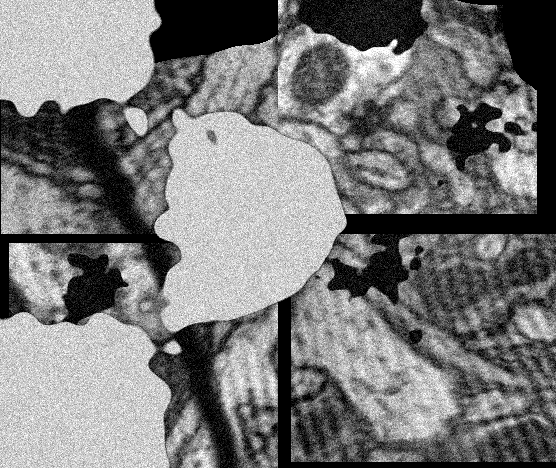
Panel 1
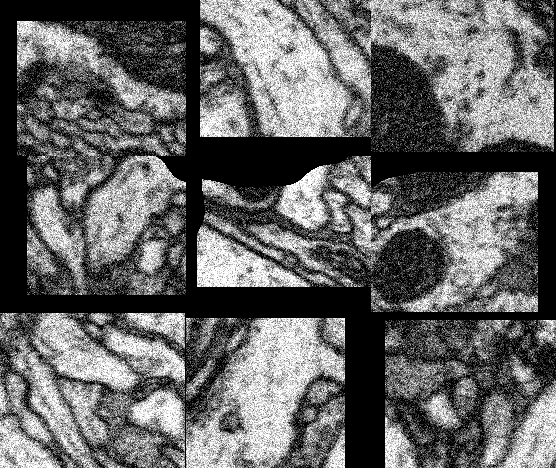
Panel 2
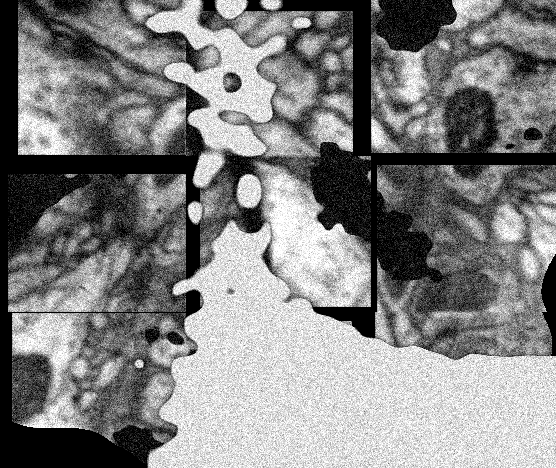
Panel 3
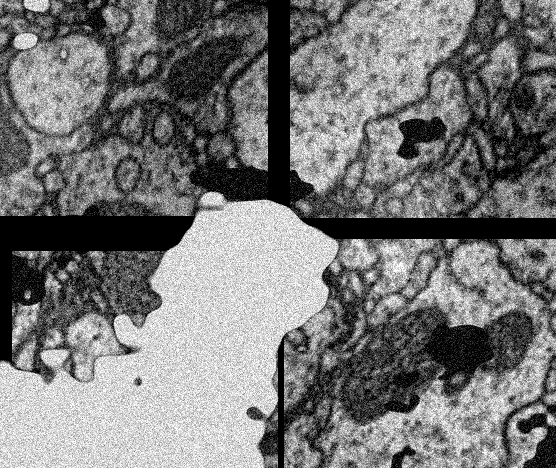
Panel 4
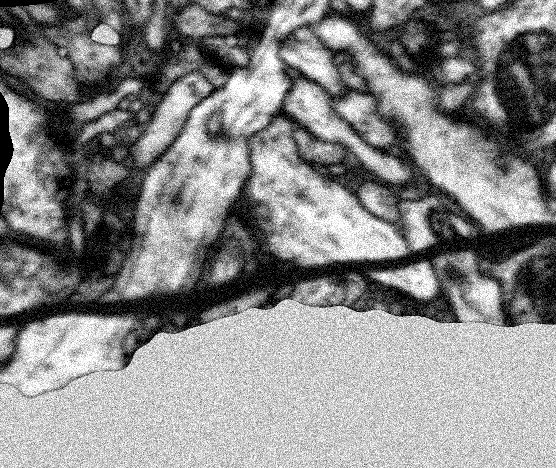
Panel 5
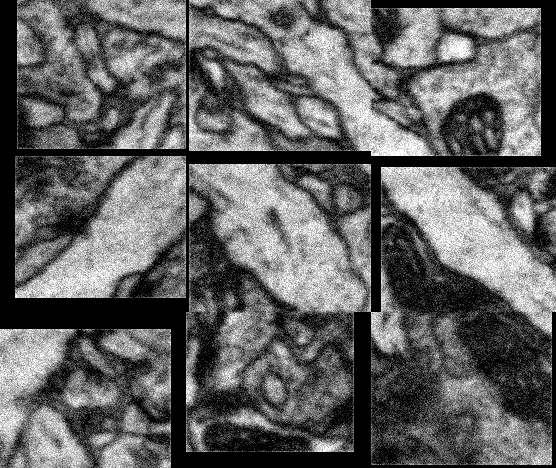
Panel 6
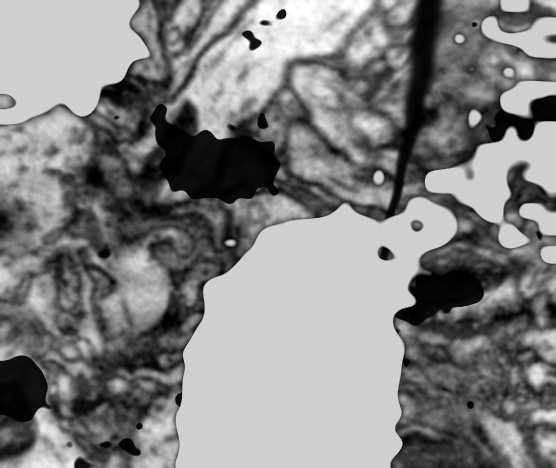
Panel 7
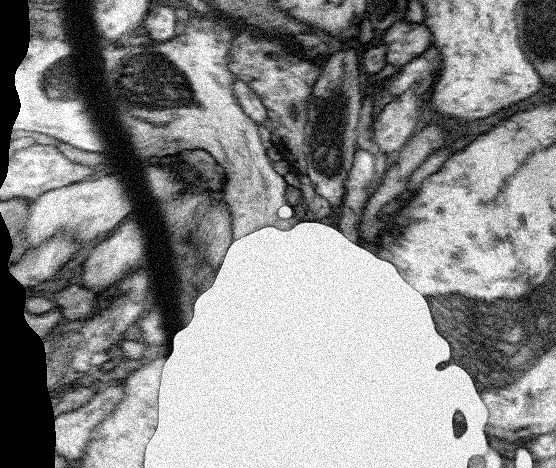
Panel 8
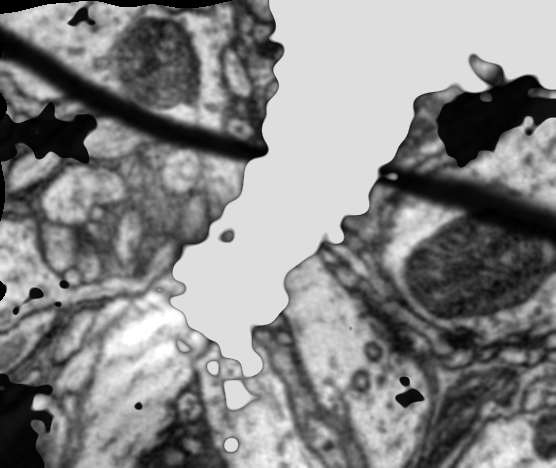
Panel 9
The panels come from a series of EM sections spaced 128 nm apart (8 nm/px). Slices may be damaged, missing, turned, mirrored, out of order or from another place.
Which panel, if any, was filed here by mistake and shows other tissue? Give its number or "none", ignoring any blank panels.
4

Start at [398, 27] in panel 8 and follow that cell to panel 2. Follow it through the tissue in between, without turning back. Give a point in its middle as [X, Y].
[345, 180]

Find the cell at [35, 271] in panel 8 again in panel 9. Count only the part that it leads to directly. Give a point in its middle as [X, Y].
[36, 165]

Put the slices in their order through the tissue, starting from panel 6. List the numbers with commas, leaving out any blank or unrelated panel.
6, 5, 3, 7, 1, 2, 9, 8

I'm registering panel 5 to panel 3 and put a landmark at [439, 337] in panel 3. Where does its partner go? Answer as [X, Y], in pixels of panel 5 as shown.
[527, 280]

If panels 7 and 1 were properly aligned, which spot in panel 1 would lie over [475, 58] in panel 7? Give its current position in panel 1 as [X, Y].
[410, 57]

